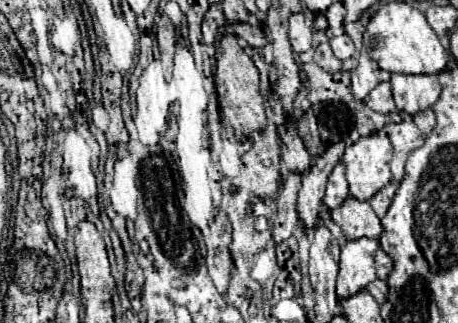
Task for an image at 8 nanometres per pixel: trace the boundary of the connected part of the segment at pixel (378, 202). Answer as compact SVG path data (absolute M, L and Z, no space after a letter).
M391 182L391 184L387 184L383 190L379 190L379 192L369 200L371 208L375 210L375 214L377 214L379 218L383 218L383 216L385 216L387 208L389 208L389 204L391 204L391 200L393 200L395 190L397 190L397 184L395 184L395 182Z

